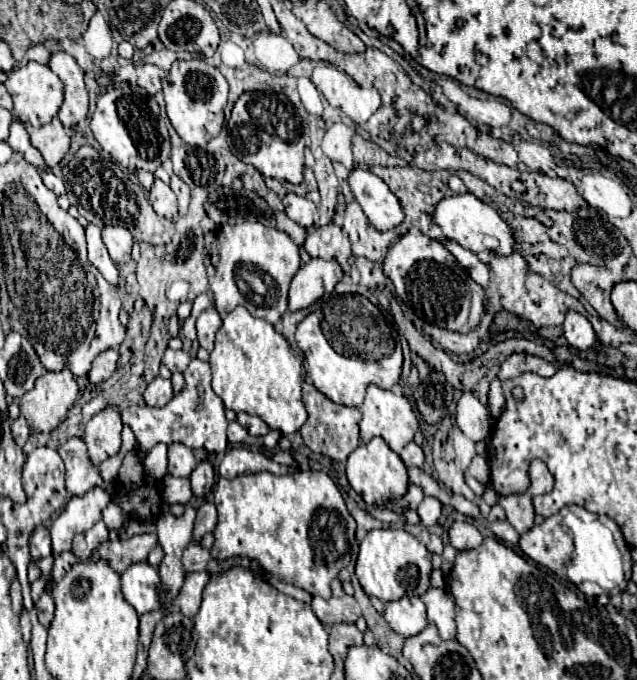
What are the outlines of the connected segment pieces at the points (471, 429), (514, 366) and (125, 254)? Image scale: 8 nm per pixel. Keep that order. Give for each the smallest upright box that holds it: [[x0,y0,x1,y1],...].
[[456,394,490,442],[498,354,556,380],[102,226,134,264]]

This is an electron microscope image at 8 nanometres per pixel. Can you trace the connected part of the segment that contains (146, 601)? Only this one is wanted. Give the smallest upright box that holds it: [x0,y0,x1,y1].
[120,562,160,614]

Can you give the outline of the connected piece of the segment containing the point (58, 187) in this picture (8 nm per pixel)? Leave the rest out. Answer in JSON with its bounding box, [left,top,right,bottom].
[40,170,66,196]

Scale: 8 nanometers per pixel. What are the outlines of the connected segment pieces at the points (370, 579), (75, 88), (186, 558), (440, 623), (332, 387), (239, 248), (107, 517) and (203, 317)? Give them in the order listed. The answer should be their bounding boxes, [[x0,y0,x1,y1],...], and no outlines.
[[356,530,430,602],[48,52,88,128],[182,542,210,574],[424,588,456,640],[296,294,402,406],[204,222,300,324],[104,502,126,530],[196,308,220,352]]

